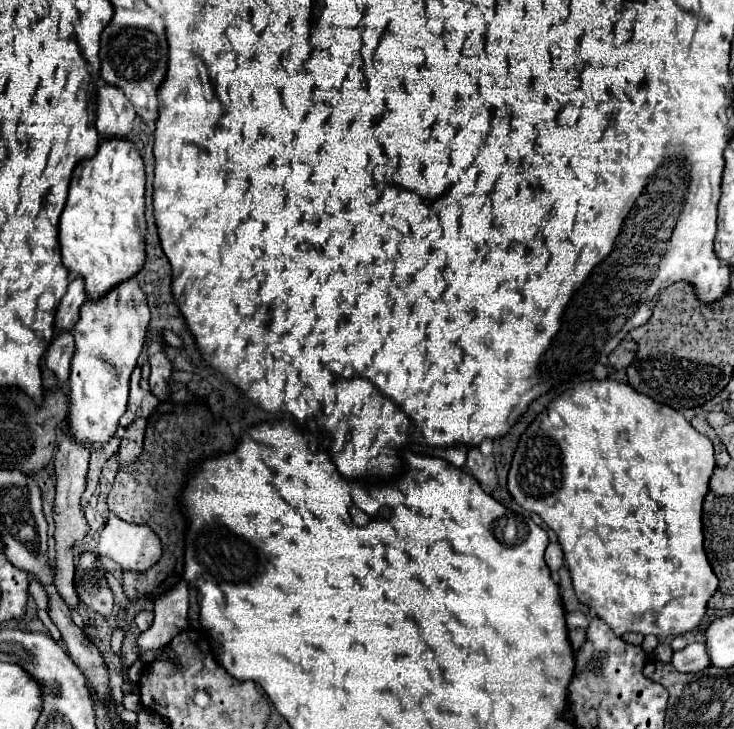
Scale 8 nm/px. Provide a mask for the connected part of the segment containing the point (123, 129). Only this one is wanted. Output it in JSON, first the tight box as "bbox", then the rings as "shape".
{"bbox":[97,82,135,138],"shape":[[[107,82],[97,88],[97,130],[101,138],[119,136],[127,138],[135,120],[135,110],[131,102],[117,90],[117,86],[109,86]]]}

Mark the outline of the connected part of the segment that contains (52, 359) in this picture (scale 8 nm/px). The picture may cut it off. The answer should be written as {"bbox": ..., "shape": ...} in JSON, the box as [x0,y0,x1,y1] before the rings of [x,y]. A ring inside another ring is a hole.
{"bbox":[45,332,75,384],"shape":[[[69,332],[69,334],[57,334],[55,340],[51,342],[47,354],[45,354],[47,368],[57,374],[57,378],[59,378],[61,384],[65,384],[69,380],[69,368],[71,368],[73,354],[75,354],[73,332]]]}

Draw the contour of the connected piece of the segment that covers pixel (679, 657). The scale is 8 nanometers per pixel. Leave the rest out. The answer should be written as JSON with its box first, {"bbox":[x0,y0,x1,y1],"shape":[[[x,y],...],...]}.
{"bbox":[671,642,711,672],"shape":[[[693,642],[687,644],[683,650],[673,652],[673,660],[671,664],[679,670],[679,672],[701,672],[705,668],[711,666],[709,662],[709,654],[705,652],[705,644],[701,642]]]}

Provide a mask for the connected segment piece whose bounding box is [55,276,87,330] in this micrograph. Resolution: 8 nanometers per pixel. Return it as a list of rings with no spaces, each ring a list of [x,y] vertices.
[[[81,276],[73,278],[73,282],[69,284],[67,294],[63,296],[61,304],[55,310],[55,326],[57,326],[57,330],[73,330],[73,326],[77,324],[79,308],[87,300],[83,284],[85,282],[83,282]]]

